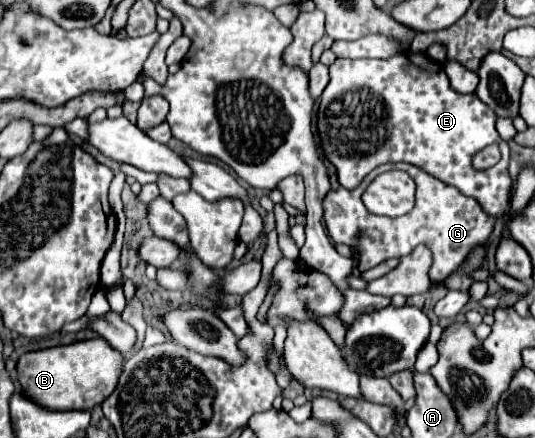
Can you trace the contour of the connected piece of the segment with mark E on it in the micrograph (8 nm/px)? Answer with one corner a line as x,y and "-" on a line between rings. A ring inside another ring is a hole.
403,53
389,59
337,59
331,67
331,81
325,87
319,103
319,135
327,159
337,167
339,183
345,189
355,189
361,179
375,167
389,161
407,161
425,173
437,177
445,185
457,187
461,193
477,199
481,207
493,217
509,217
511,201
511,177
507,173
509,165
509,145
499,137
495,129
497,115
477,99
475,93
463,95
449,87
449,77
445,69
431,61
427,55
-
497,143
501,149
501,161
489,171
477,171
471,167
471,157
487,145

